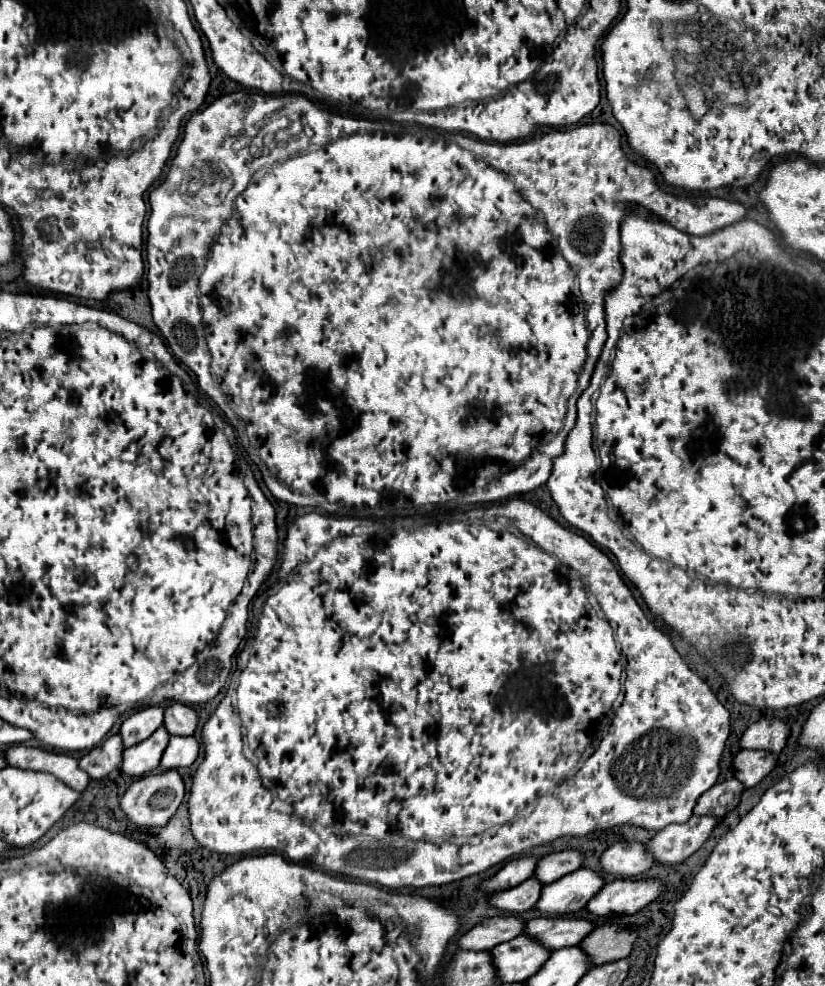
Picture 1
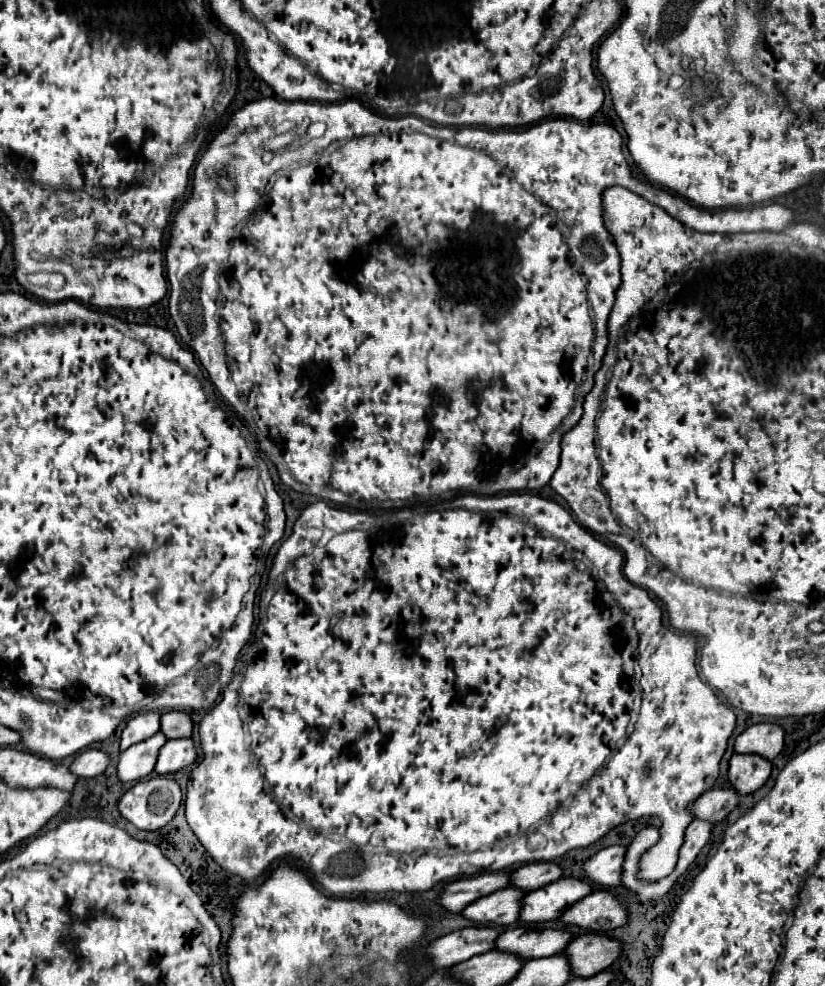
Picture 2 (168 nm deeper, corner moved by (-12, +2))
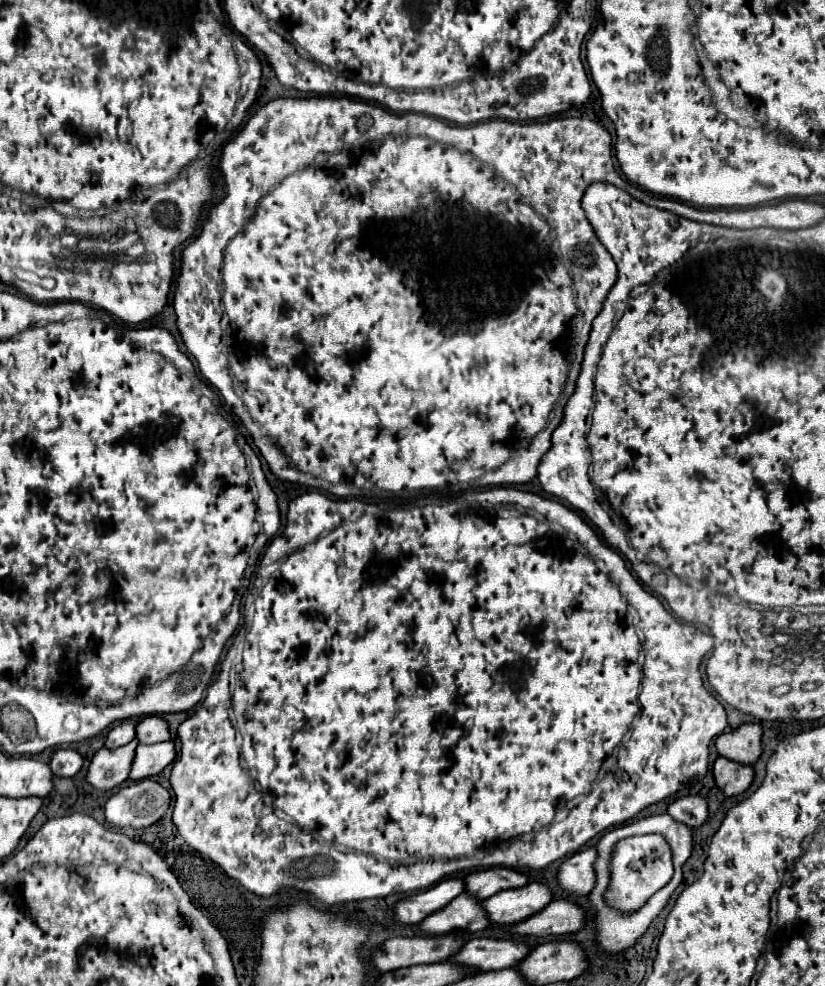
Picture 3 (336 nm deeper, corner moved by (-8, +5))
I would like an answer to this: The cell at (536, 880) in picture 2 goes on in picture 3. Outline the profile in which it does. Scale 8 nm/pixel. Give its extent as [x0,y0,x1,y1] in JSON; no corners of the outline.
[465,867,529,899]

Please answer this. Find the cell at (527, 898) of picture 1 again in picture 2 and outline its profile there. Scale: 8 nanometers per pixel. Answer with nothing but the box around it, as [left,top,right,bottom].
[461,888,525,926]

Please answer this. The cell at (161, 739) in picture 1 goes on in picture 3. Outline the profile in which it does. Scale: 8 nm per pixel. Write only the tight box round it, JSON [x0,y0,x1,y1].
[87,739,139,791]

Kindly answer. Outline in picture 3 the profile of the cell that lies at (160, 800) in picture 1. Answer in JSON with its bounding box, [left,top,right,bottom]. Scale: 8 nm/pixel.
[105,779,171,827]

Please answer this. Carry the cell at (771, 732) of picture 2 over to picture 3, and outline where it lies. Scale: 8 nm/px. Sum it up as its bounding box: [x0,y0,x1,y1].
[715,723,763,763]

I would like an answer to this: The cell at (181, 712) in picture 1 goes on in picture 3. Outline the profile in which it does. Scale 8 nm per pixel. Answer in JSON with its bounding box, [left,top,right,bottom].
[137,715,171,743]

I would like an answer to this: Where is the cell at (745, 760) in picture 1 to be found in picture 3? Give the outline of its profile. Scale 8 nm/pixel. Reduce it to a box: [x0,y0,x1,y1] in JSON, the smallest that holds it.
[713,757,753,795]

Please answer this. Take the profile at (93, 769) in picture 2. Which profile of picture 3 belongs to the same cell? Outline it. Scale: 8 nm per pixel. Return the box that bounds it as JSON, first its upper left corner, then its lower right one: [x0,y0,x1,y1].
[49,749,83,777]

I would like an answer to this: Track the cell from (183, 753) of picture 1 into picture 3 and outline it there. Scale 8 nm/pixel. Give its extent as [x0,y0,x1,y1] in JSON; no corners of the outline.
[131,741,177,781]

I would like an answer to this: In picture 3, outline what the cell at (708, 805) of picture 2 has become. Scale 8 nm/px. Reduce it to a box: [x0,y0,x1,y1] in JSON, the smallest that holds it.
[667,795,709,827]

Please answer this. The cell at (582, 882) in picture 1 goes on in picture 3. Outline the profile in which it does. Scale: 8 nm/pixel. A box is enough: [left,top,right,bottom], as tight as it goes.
[483,883,553,925]

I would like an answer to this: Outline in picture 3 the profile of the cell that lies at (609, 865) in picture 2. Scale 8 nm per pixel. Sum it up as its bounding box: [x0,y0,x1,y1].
[559,847,597,895]

